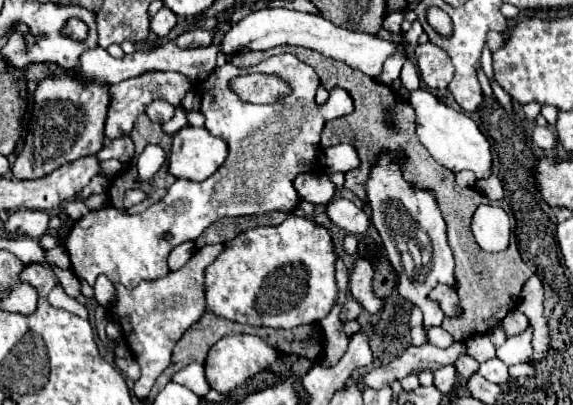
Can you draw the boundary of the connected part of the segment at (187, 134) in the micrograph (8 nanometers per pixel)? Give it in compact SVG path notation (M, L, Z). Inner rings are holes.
M185 126L173 134L169 174L201 182L209 178L227 158L227 146L205 128Z

